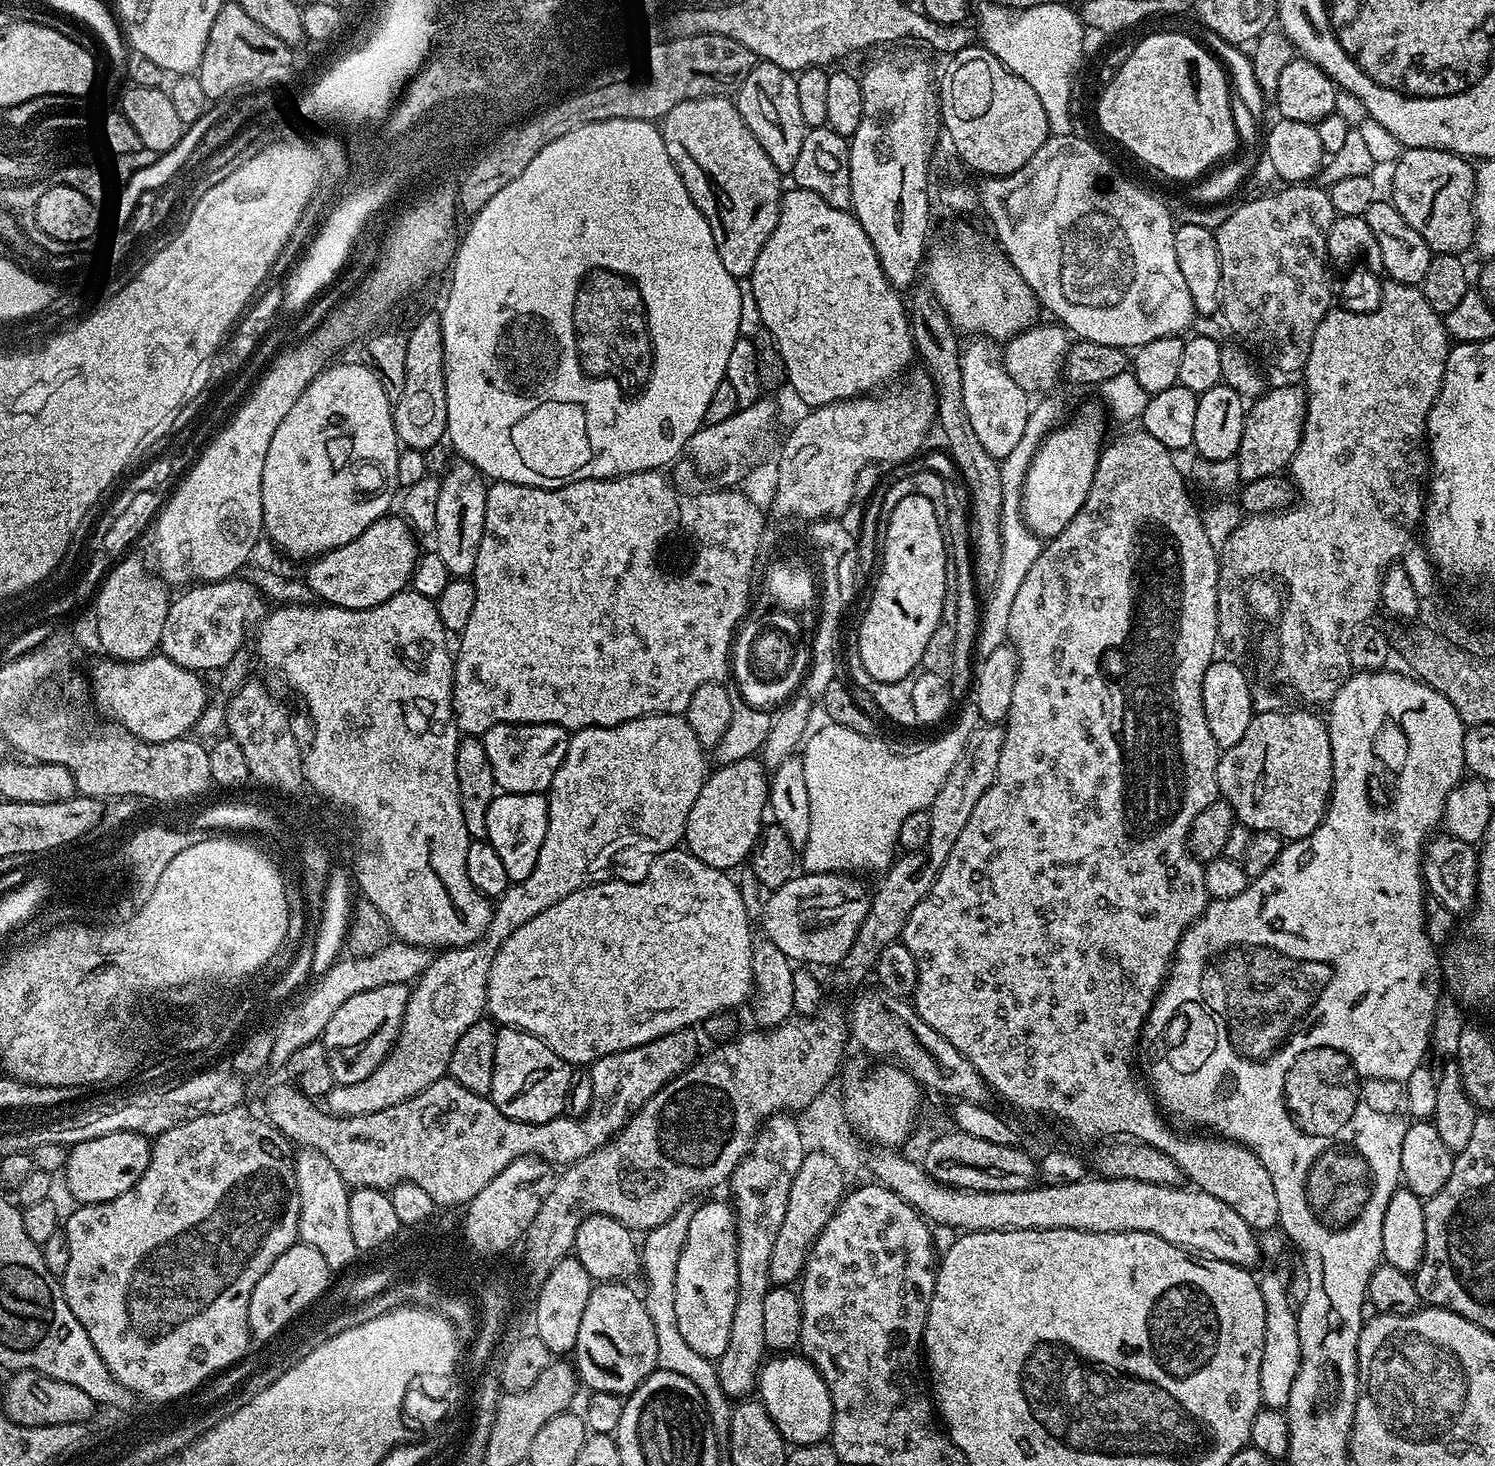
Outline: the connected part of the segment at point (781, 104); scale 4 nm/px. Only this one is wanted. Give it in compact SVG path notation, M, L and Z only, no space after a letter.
M758 62L735 93L734 103L746 126L750 126L750 134L754 134L762 150L766 150L770 162L774 162L781 174L791 173L802 151L802 138L806 131L802 109L798 106L796 76L782 70L782 66Z

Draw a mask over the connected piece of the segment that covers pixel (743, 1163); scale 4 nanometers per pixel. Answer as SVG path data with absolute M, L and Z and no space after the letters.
M777 1114L763 1121L752 1149L740 1160L739 1166L730 1177L732 1197L730 1203L736 1214L736 1253L738 1254L738 1303L734 1306L734 1319L730 1324L730 1342L726 1350L715 1361L718 1382L724 1393L730 1398L748 1398L753 1395L758 1384L760 1369L766 1360L766 1334L764 1331L764 1303L768 1289L773 1287L770 1279L770 1258L778 1250L778 1241L782 1222L786 1218L786 1202L790 1198L790 1182L802 1166L806 1145L799 1134L797 1117L792 1114Z

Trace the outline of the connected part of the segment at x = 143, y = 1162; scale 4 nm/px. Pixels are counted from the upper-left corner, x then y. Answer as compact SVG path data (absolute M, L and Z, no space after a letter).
M111 1132L102 1138L90 1138L81 1144L73 1144L67 1149L68 1160L62 1169L64 1184L70 1195L76 1199L77 1205L101 1204L107 1200L118 1198L118 1194L126 1194L142 1178L146 1166L152 1160L152 1145L149 1137L139 1136L137 1132Z

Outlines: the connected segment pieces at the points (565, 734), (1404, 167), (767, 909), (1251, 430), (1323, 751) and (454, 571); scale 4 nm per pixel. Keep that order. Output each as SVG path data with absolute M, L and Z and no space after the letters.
M499 724L486 730L482 739L497 789L501 793L547 793L558 766L562 766L562 758L566 758L569 735L569 729L557 724Z
M1404 148L1392 169L1392 205L1424 236L1432 253L1464 254L1473 247L1476 217L1472 214L1472 199L1476 196L1476 174L1465 157L1441 148Z
M804 872L793 876L782 887L773 889L763 901L760 915L765 939L774 942L789 960L798 964L843 963L871 904L869 888L867 890L865 884L854 877L852 874L838 872Z
M1288 384L1285 388L1269 387L1263 395L1251 401L1244 417L1242 442L1235 454L1239 479L1244 482L1280 474L1291 465L1292 455L1304 429L1308 398L1303 387Z
M1277 710L1274 712L1256 712L1253 715L1250 726L1246 726L1246 734L1242 734L1239 742L1234 742L1234 746L1223 749L1218 762L1218 790L1220 796L1232 807L1237 821L1250 828L1253 833L1260 831L1270 831L1274 835L1280 836L1284 842L1301 840L1311 834L1318 825L1324 822L1324 814L1328 810L1328 801L1332 794L1332 753L1334 751L1334 737L1328 732L1328 725L1323 719L1320 720L1312 712L1284 712Z
M457 459L449 463L448 471L440 480L438 514L434 533L434 541L436 540L434 550L438 558L442 558L449 577L471 577L478 558L478 546L482 542L487 493L485 477L481 476L478 469L469 460Z

